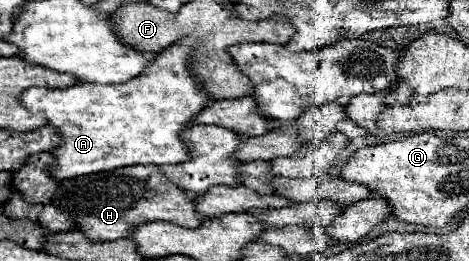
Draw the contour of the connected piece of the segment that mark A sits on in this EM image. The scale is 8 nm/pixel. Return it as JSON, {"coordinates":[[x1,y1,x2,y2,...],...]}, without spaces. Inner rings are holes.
{"coordinates":[[175,42,173,46,167,46,161,50,153,62,149,64,149,70,145,74,139,74,137,78,131,78,123,84,73,84,69,88,27,88,21,94,21,106,29,112,43,114,47,124,57,130,61,136,61,144,55,146,49,154,53,156,53,162,49,164,49,174,63,180,63,178,77,178,83,174,95,174,95,172,107,172,121,166,133,166,133,164,179,164,189,160,189,150,179,140,181,130,187,128,189,118,195,118,199,110,209,106,213,100,197,90,197,82,191,76,189,70,189,52,191,46,181,42]]}

